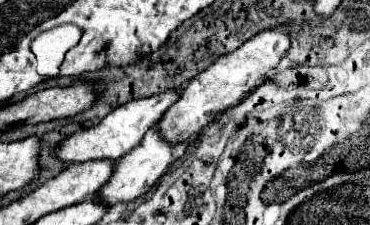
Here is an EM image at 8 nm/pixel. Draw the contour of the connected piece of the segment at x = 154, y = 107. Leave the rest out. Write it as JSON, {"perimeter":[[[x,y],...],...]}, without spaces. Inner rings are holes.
{"perimeter":[[[169,89],[167,93],[157,93],[153,97],[145,99],[131,99],[117,109],[113,109],[99,125],[83,129],[69,139],[65,139],[59,145],[59,159],[61,161],[91,161],[91,159],[119,159],[125,153],[129,153],[135,145],[143,141],[143,135],[151,125],[159,123],[159,119],[165,115],[165,111],[179,99],[181,89]]]}

